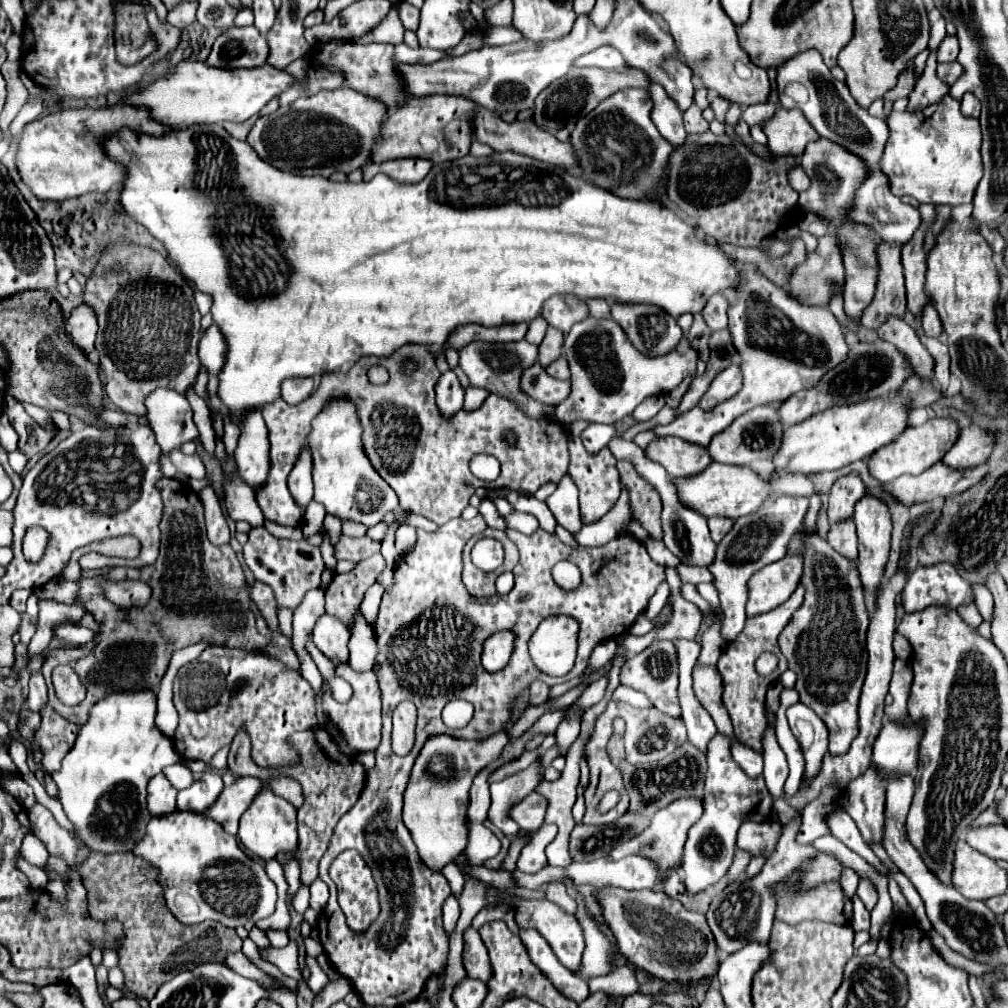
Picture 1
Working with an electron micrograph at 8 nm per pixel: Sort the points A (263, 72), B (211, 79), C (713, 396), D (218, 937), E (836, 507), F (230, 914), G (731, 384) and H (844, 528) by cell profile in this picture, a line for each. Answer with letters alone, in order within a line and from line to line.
A B
C G
D
E
F
H

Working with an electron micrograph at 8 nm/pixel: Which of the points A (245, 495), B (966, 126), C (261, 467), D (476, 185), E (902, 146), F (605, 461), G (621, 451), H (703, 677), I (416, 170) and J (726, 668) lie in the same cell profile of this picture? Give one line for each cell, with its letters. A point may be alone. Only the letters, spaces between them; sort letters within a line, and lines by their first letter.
A
B E
C
D
F
G
H
I
J

